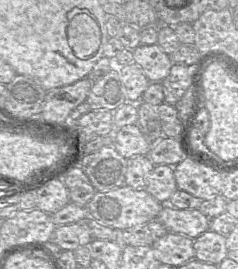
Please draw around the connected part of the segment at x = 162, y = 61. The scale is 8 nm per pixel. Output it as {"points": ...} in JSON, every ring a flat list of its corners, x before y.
{"points":[[140,44,133,50,133,62,140,66,149,82,161,82,172,66,171,57,156,44]]}

